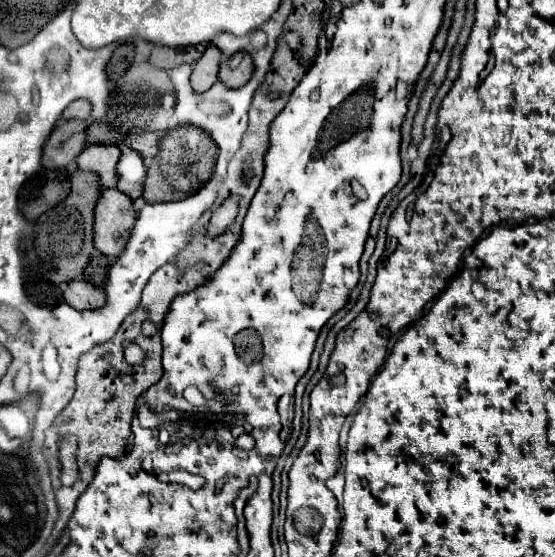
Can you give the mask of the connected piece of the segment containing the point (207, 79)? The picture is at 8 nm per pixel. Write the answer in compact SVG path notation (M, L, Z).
M208 46L202 58L194 64L190 76L194 92L204 92L218 80L218 62L220 62L220 50L216 46Z

